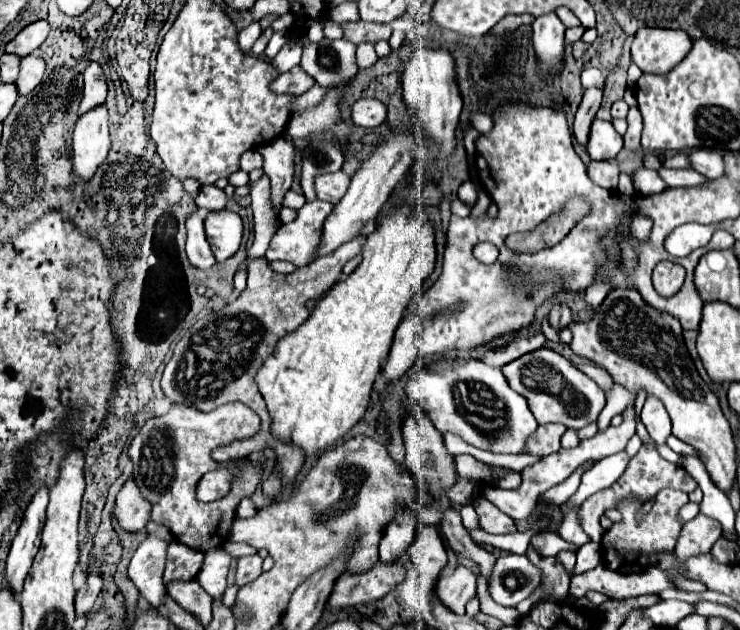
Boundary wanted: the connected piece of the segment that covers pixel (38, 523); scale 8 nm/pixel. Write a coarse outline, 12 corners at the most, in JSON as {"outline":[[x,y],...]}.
{"outline":[[48,489],[32,497],[12,541],[6,583],[22,591],[40,547]]}

